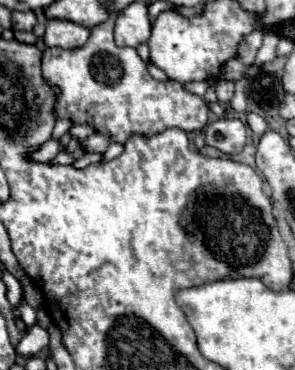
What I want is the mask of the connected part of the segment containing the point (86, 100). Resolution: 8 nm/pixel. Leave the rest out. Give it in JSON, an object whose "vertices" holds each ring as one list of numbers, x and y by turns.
{"vertices":[[108,18,106,22,92,28,92,34,84,46,74,48,74,50,64,50,64,48,44,50,44,56,42,56,44,82,60,90,56,94,56,104,54,104,56,118,72,120,74,124,88,124,98,134,106,134,110,142,118,142,118,144,126,144,128,138,136,134,154,136,168,128,180,128,184,132,202,130,208,124,208,114,210,114,206,100,198,94,188,92,184,84,176,80,166,80,166,82,154,80,148,74,146,64,138,56,136,48,120,48,114,44,112,30,114,30,114,18]]}

